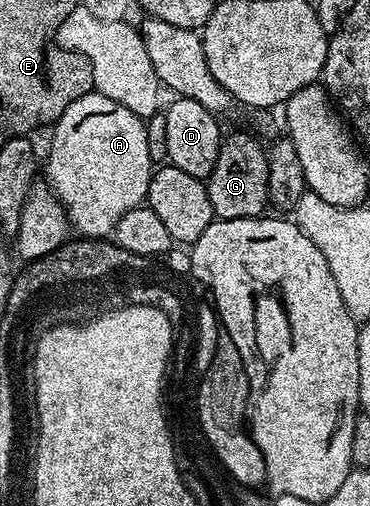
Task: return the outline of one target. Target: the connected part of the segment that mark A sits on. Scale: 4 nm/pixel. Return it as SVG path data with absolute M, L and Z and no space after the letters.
M91 93L72 101L72 105L68 105L57 123L53 124L52 131L54 136L50 139L50 156L44 159L45 182L66 211L69 226L73 230L75 227L78 230L75 232L82 237L105 239L113 236L122 215L146 203L152 160L148 153L143 116L134 115L132 109L124 109L124 105L112 101L112 97Z

